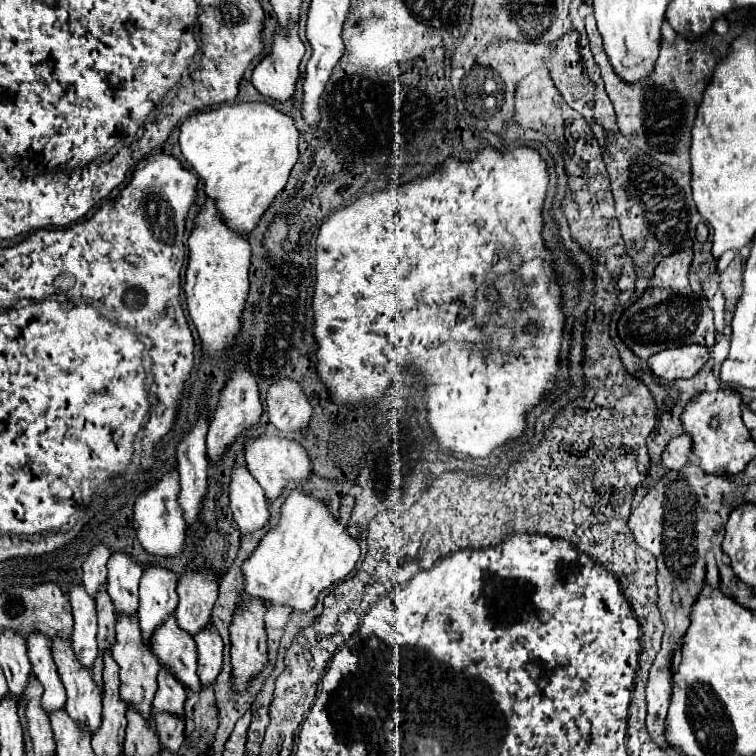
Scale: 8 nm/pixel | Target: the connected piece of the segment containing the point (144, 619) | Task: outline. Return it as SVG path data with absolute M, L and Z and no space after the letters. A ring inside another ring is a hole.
M147 566L139 584L139 620L143 638L151 638L155 628L177 608L177 574L161 566Z

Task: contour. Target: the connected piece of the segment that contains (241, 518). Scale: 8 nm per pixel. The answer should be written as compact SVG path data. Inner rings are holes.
M235 462L231 468L229 502L241 534L251 534L267 524L267 498L245 464Z

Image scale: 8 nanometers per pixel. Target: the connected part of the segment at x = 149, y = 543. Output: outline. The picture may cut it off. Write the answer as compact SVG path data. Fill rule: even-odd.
M171 470L165 474L159 482L143 490L143 494L137 496L135 500L135 520L137 520L137 538L143 544L143 548L149 554L159 554L159 556L177 556L183 548L185 542L185 518L183 518L183 508L179 506L179 472Z

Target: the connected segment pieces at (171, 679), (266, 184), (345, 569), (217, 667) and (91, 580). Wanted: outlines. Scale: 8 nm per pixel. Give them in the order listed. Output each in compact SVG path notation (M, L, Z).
M159 668L157 674L157 692L155 692L155 700L153 700L153 708L155 710L171 710L173 714L183 716L183 702L185 702L185 688L183 684L165 668Z
M233 102L233 104L223 104L217 110L197 112L181 124L181 132L179 132L181 154L193 166L195 174L203 178L207 196L217 200L217 208L223 220L233 230L239 230L247 236L259 224L261 214L269 208L277 192L285 188L291 168L299 158L297 144L299 144L299 130L293 118L267 102Z
M293 488L279 514L277 526L273 526L261 540L255 552L243 562L243 574L245 574L245 594L263 598L267 604L289 604L297 612L311 610L317 602L317 596L323 588L329 584L335 584L343 580L359 560L359 544L349 536L347 528L331 516L325 500L311 496L299 488Z
M209 624L195 634L195 642L197 642L197 652L199 652L197 674L203 684L215 682L217 674L221 672L223 640L221 640L219 632L213 628L213 624Z
M95 544L85 562L83 562L83 584L85 584L85 590L95 596L99 586L107 580L107 560L111 556L111 550L109 546L105 544Z

